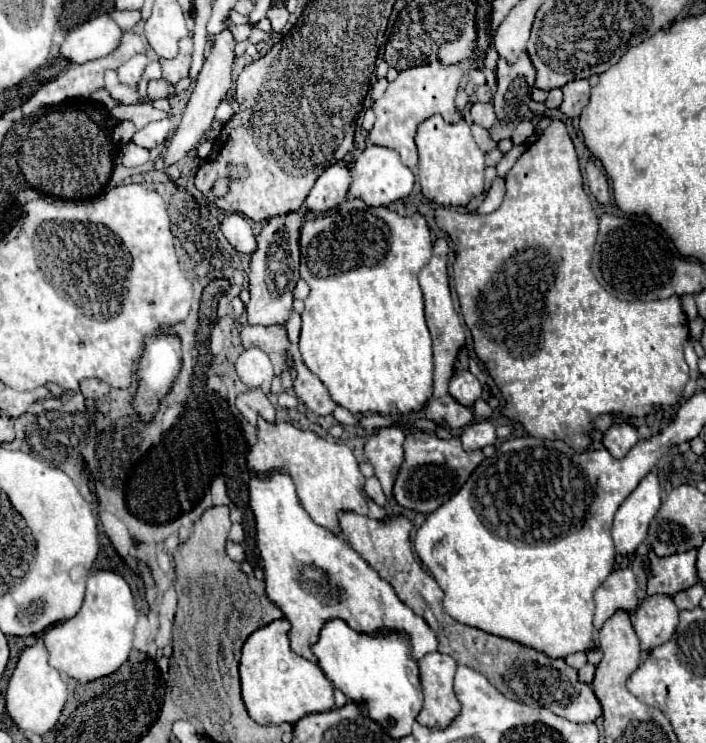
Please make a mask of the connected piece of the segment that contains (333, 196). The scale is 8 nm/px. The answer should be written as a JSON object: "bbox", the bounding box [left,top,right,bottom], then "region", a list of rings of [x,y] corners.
{"bbox":[305,162,351,212],"region":[[[335,162],[325,168],[325,172],[317,178],[315,186],[311,188],[305,208],[315,212],[327,212],[335,206],[339,206],[349,190],[351,184],[351,172],[343,162]]]}

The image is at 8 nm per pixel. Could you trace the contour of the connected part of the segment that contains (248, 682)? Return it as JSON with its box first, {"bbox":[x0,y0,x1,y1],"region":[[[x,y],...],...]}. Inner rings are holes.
{"bbox":[239,620,335,724],"region":[[[275,620],[253,632],[243,644],[239,664],[243,702],[249,716],[259,724],[295,724],[305,714],[327,712],[335,706],[331,680],[323,676],[317,664],[291,652],[289,630],[291,624],[287,620]]]}

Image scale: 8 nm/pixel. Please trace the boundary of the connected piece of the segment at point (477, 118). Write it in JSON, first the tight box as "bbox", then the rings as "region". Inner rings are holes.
{"bbox":[471,102,495,128],"region":[[[475,102],[471,106],[471,120],[481,126],[481,128],[491,128],[491,124],[495,124],[495,110],[493,110],[493,104],[481,104],[481,102]]]}

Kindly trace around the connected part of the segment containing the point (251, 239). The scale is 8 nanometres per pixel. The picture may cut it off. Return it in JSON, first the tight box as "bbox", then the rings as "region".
{"bbox":[221,214,255,254],"region":[[[227,214],[221,222],[221,232],[233,244],[235,250],[245,254],[251,254],[255,250],[255,234],[239,214]]]}

